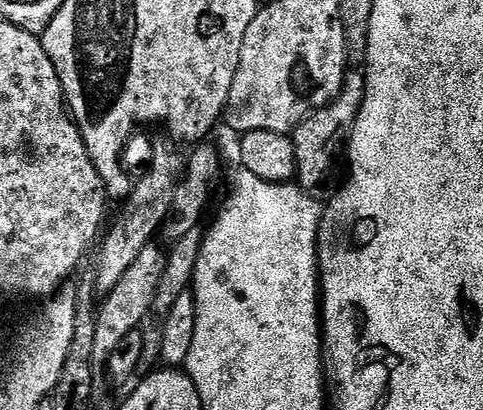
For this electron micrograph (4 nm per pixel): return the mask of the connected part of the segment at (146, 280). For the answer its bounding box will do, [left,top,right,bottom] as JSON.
[92,245,167,365]

